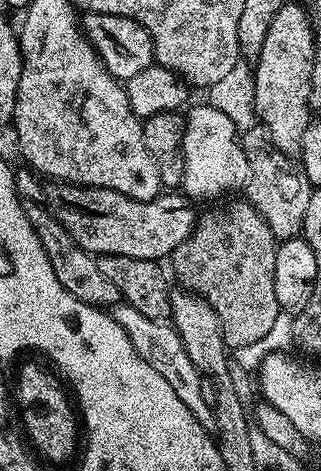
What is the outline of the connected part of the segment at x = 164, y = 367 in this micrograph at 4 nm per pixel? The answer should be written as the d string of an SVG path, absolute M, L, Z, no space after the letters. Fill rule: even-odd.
M125 302L111 308L110 314L114 321L118 321L118 325L122 325L122 329L126 329L138 357L142 357L142 361L146 361L150 369L156 370L170 384L170 389L178 393L182 405L186 405L186 409L194 413L194 417L209 433L215 432L216 412L213 404L208 403L206 397L202 397L204 376L194 365L194 361L190 361L190 356L186 353L186 345L182 345L182 337L171 322L146 317L146 313L138 313L138 309Z

